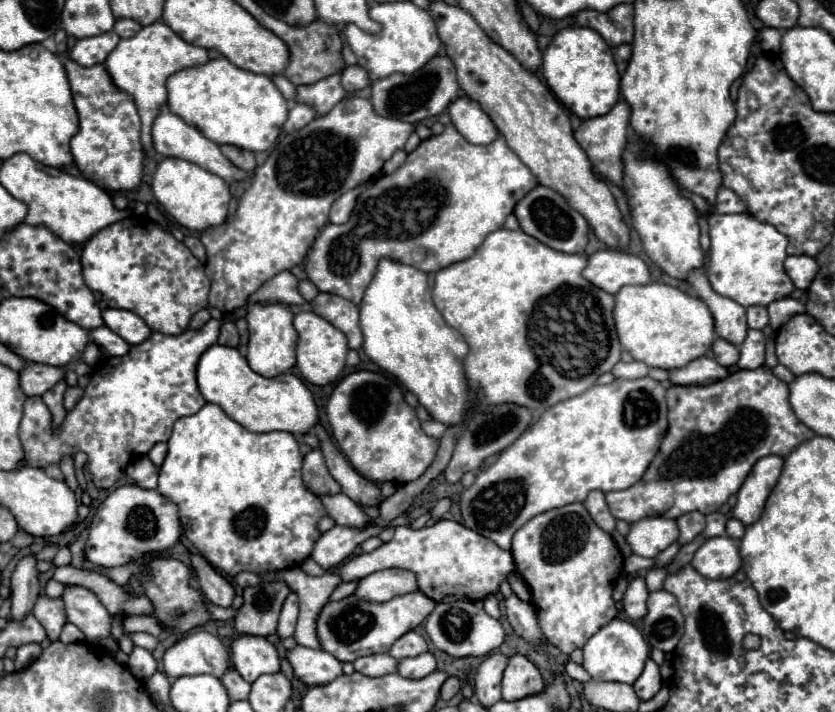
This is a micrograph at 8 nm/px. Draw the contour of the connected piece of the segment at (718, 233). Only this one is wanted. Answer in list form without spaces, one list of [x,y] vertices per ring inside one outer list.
[[[708,215],[710,225],[710,261],[706,275],[716,293],[740,303],[750,305],[770,305],[776,299],[788,297],[794,291],[792,281],[784,271],[786,245],[788,239],[768,223],[756,221],[752,215]]]

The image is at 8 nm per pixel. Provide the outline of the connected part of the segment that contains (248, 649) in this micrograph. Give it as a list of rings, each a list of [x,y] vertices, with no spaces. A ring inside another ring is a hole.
[[[240,635],[230,645],[230,661],[232,667],[252,683],[264,673],[278,673],[280,671],[280,657],[276,647],[258,635]]]

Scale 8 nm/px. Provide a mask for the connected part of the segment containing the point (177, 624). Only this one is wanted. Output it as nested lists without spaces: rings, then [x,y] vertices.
[[[156,557],[152,559],[152,563],[148,563],[148,567],[152,569],[152,579],[146,583],[140,583],[136,577],[132,579],[132,583],[126,587],[128,591],[134,593],[146,593],[152,603],[154,603],[154,617],[160,619],[160,623],[164,623],[170,631],[184,635],[188,633],[192,627],[202,625],[210,619],[208,611],[206,611],[206,599],[204,595],[192,585],[192,571],[190,567],[186,567],[182,561],[178,559],[166,559],[166,557]]]

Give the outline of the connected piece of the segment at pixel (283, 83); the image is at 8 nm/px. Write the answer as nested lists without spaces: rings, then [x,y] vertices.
[[[274,75],[272,81],[274,81],[274,85],[280,89],[280,93],[282,93],[288,101],[296,97],[296,87],[294,87],[294,85],[284,77],[284,75]]]

